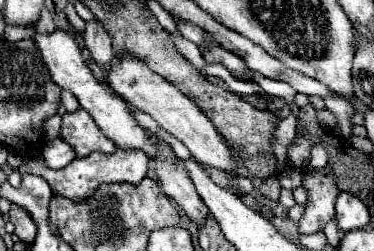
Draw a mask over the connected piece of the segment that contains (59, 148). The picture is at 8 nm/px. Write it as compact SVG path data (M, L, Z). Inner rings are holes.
M56 137L56 139L52 139L52 141L48 141L48 143L44 145L42 157L44 157L44 161L46 161L46 165L48 165L50 169L62 169L62 167L66 167L72 159L76 159L76 151L74 151L64 139Z

